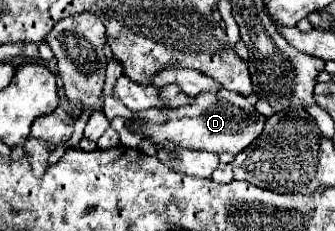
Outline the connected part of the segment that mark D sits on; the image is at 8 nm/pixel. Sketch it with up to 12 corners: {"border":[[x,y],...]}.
{"border":[[106,67],[104,115],[124,147],[244,151],[266,117],[240,93],[220,89],[190,105],[130,111],[110,91]]}

